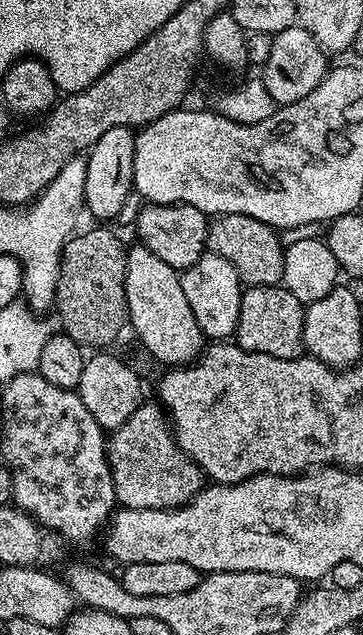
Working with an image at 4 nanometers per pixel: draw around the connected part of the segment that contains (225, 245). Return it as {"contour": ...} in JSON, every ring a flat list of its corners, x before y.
{"contour":[[237,214,216,216,207,225,208,249,221,254,225,262,233,262,239,279,247,286,278,285,282,281,285,244,279,241,279,236,280,233,267,224]]}

